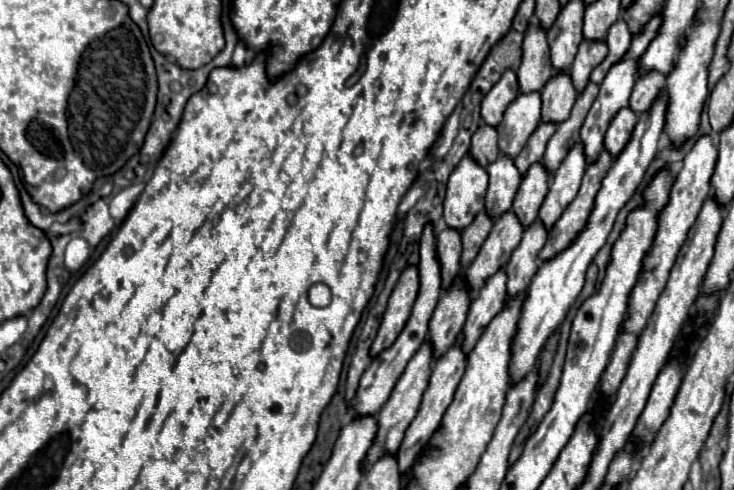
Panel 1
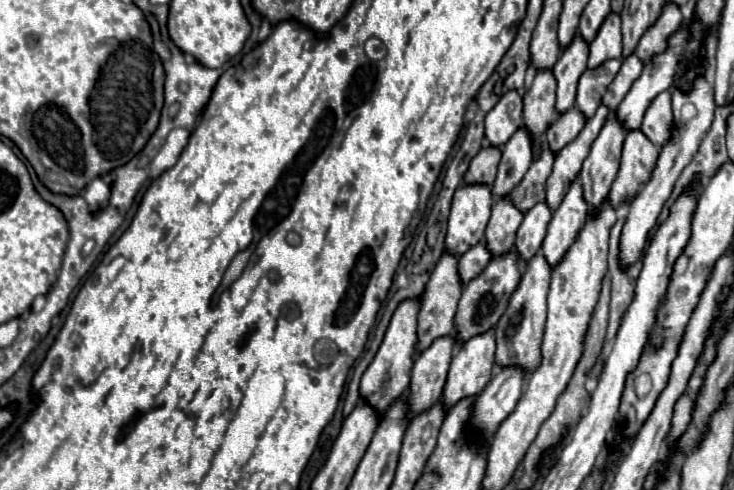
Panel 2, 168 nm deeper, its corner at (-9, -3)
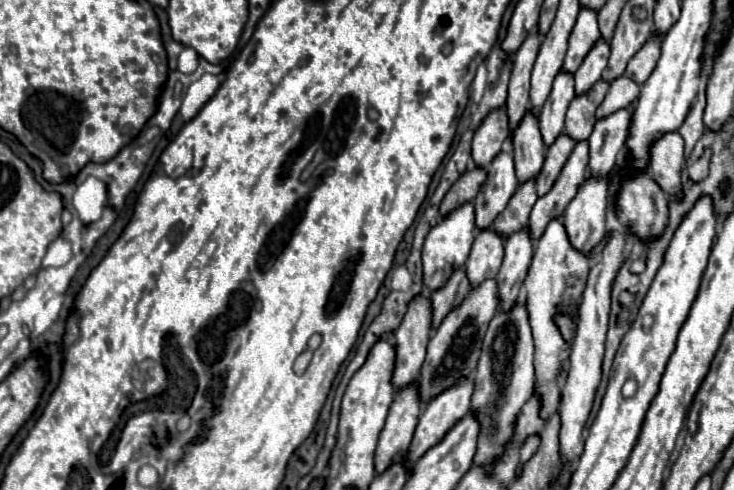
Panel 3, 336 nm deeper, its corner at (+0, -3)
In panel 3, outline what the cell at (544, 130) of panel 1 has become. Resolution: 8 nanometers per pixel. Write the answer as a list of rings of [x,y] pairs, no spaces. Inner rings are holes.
[[[528,181],[524,185],[518,187],[518,191],[514,193],[514,199],[510,199],[510,203],[506,205],[506,211],[502,211],[502,215],[498,215],[498,219],[494,219],[492,229],[502,235],[504,239],[510,237],[512,233],[524,229],[528,225],[528,217],[530,211],[536,203],[536,191],[534,191],[534,181]]]

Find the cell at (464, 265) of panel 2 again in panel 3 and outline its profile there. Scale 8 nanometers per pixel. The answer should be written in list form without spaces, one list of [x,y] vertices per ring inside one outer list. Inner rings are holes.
[[[458,269],[450,277],[450,283],[446,283],[446,287],[442,287],[442,291],[434,291],[432,293],[432,297],[430,297],[430,305],[432,305],[432,329],[438,329],[442,319],[452,309],[460,307],[460,303],[468,295],[468,291],[470,291],[470,283],[466,279],[466,271]]]

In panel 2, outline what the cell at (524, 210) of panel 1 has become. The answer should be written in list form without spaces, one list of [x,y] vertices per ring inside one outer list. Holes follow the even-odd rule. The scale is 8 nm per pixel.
[[[545,201],[537,203],[525,213],[525,219],[517,231],[517,241],[515,241],[515,249],[523,261],[531,259],[531,255],[535,255],[535,251],[541,249],[549,219],[551,219],[551,209]]]

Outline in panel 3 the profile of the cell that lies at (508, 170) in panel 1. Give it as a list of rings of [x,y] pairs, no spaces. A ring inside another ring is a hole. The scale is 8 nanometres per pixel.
[[[478,231],[466,261],[466,277],[470,287],[478,287],[486,279],[494,279],[502,265],[504,239],[496,231]]]

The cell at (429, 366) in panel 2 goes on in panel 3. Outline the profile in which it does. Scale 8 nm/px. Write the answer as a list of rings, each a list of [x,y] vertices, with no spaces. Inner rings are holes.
[[[410,385],[396,391],[394,403],[390,405],[386,425],[380,433],[376,447],[376,473],[384,473],[390,465],[402,463],[402,459],[406,459],[418,415],[418,387]]]

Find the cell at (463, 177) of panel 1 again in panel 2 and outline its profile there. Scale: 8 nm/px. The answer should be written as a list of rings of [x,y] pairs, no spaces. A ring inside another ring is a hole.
[[[461,185],[455,191],[447,227],[445,247],[453,255],[463,255],[469,247],[479,243],[485,235],[491,217],[493,193],[489,185]]]

